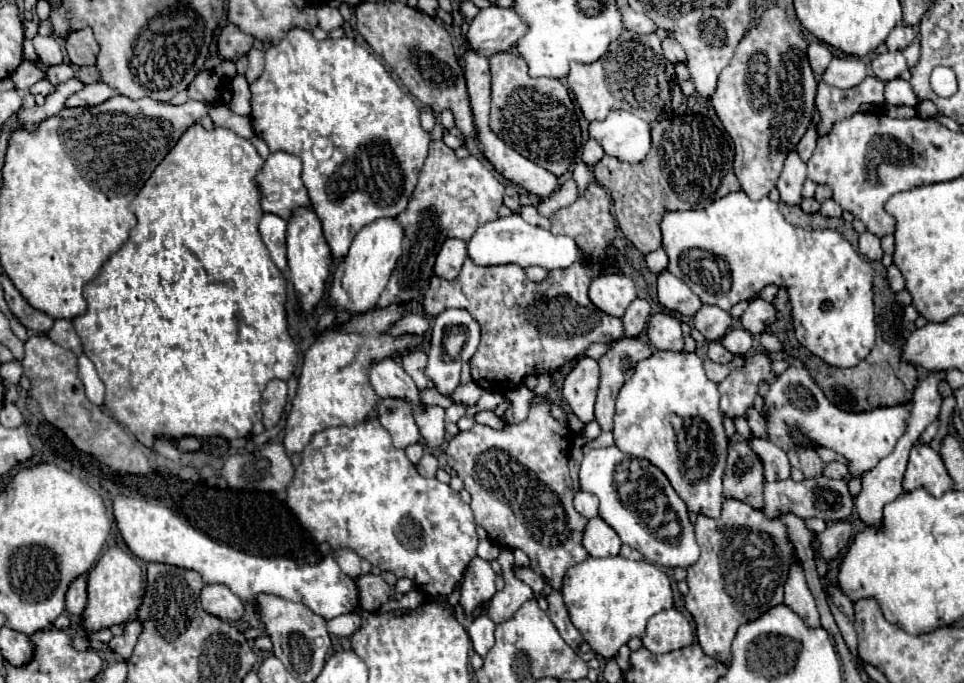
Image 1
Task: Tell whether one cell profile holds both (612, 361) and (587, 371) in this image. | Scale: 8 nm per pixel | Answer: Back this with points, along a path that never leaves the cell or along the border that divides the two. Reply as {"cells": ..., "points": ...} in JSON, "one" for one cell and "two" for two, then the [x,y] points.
{"cells":"two","points":[[594,420],[595,402],[601,377],[599,360]]}

